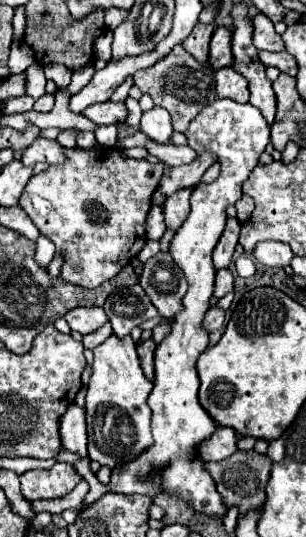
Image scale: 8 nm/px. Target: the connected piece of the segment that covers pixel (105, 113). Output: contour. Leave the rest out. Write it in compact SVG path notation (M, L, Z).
M100 102L100 104L92 104L90 108L86 108L82 112L82 116L86 116L88 120L92 120L94 124L102 126L102 124L118 124L122 118L126 118L126 106L124 102Z

